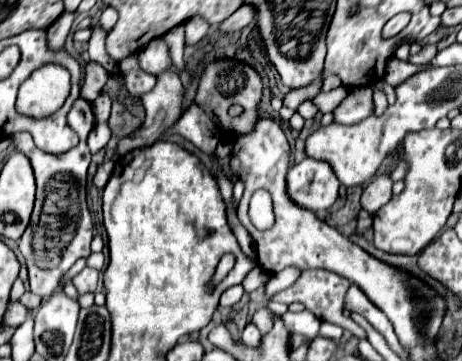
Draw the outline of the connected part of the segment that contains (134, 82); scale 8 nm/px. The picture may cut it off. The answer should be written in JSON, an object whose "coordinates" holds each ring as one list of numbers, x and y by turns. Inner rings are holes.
{"coordinates":[[131,55,125,59,125,63,119,63,119,69,125,73,125,89,129,91,131,101,141,103,141,95,149,93,155,87,157,77,147,75,137,67,137,55]]}

